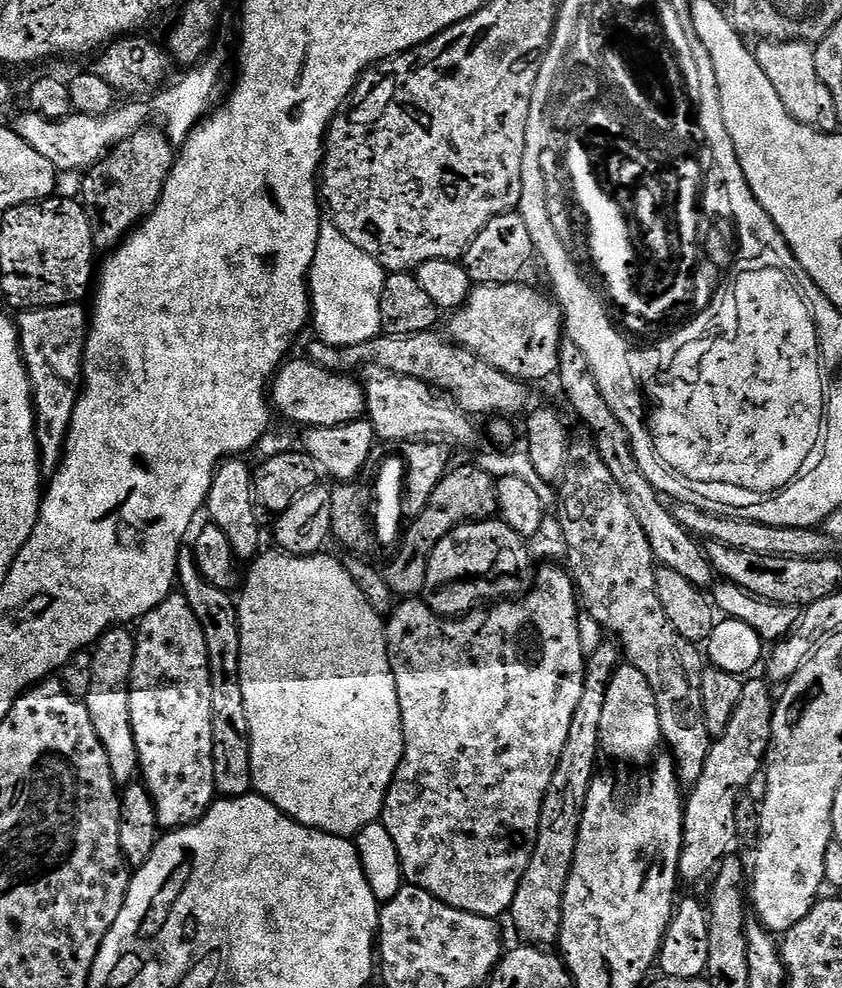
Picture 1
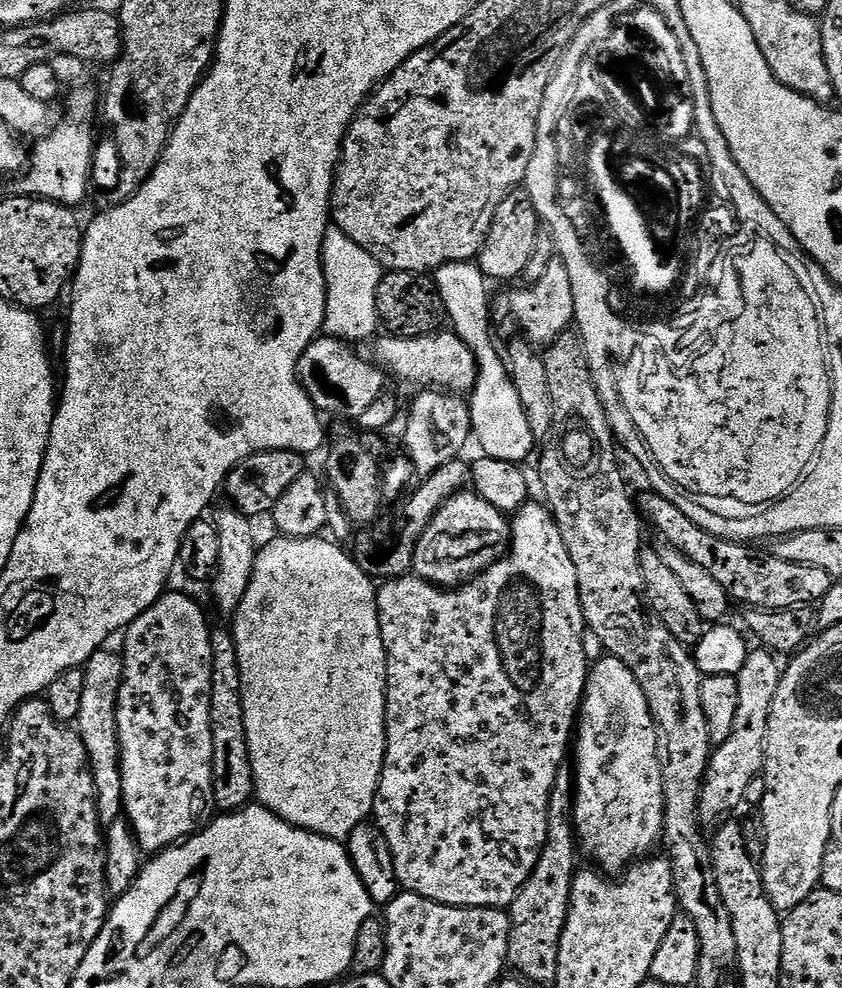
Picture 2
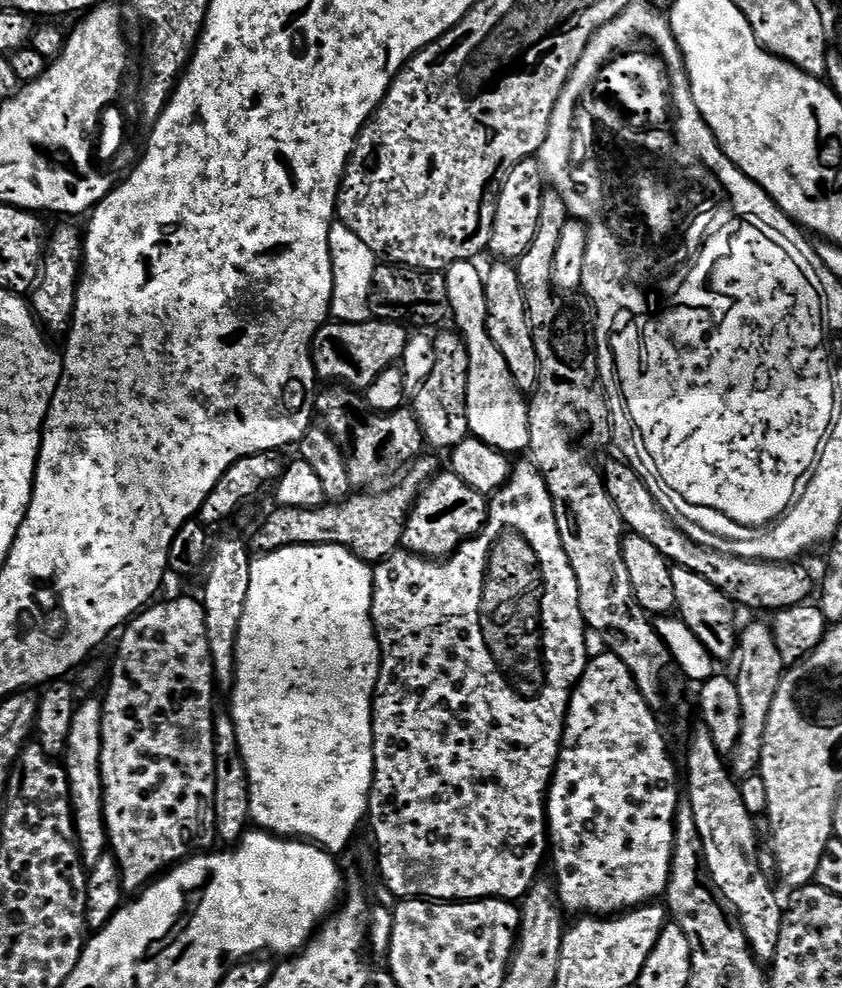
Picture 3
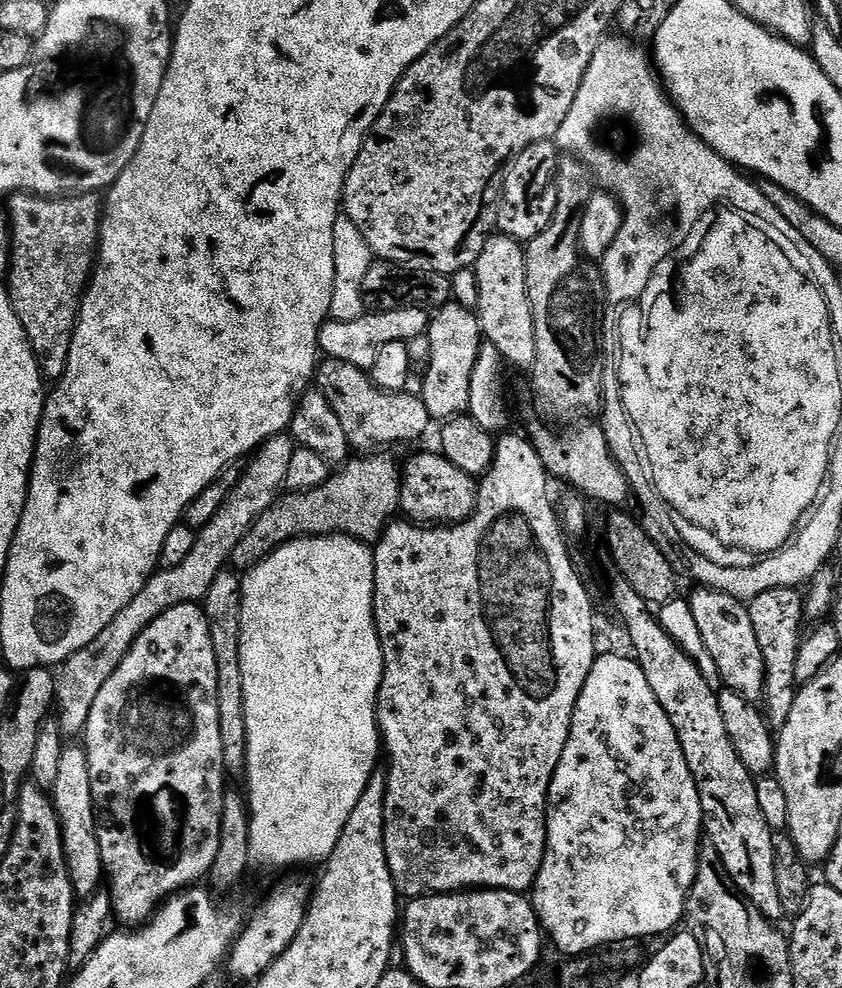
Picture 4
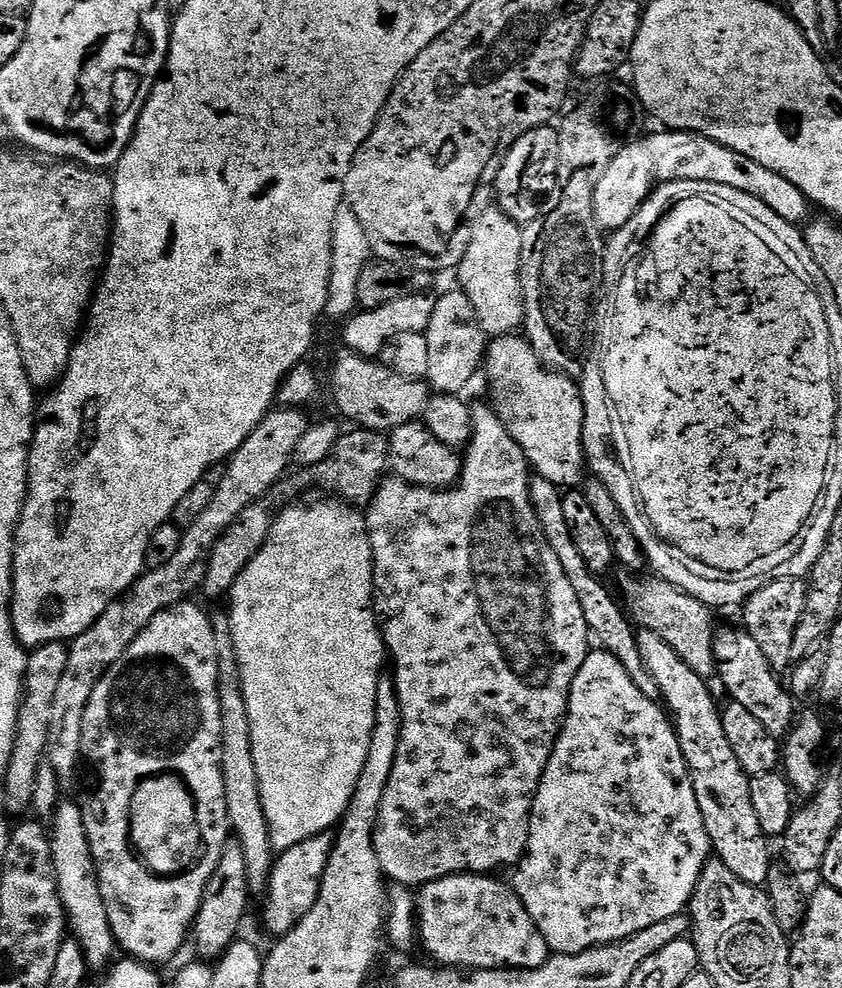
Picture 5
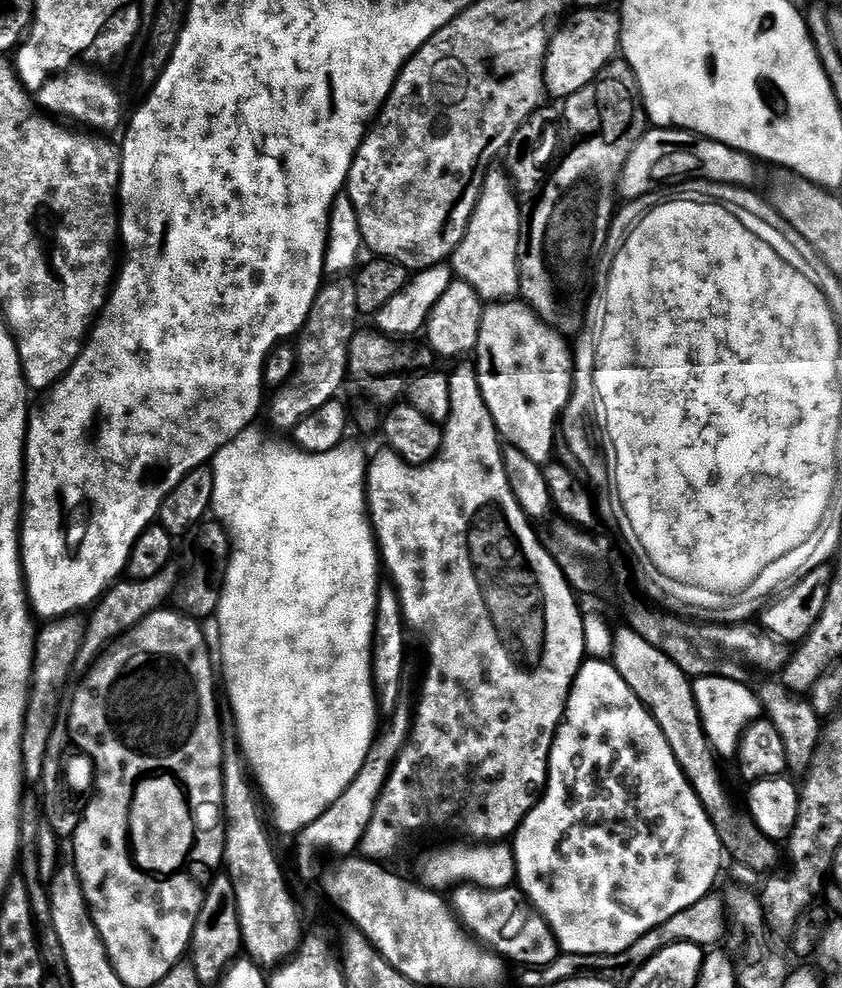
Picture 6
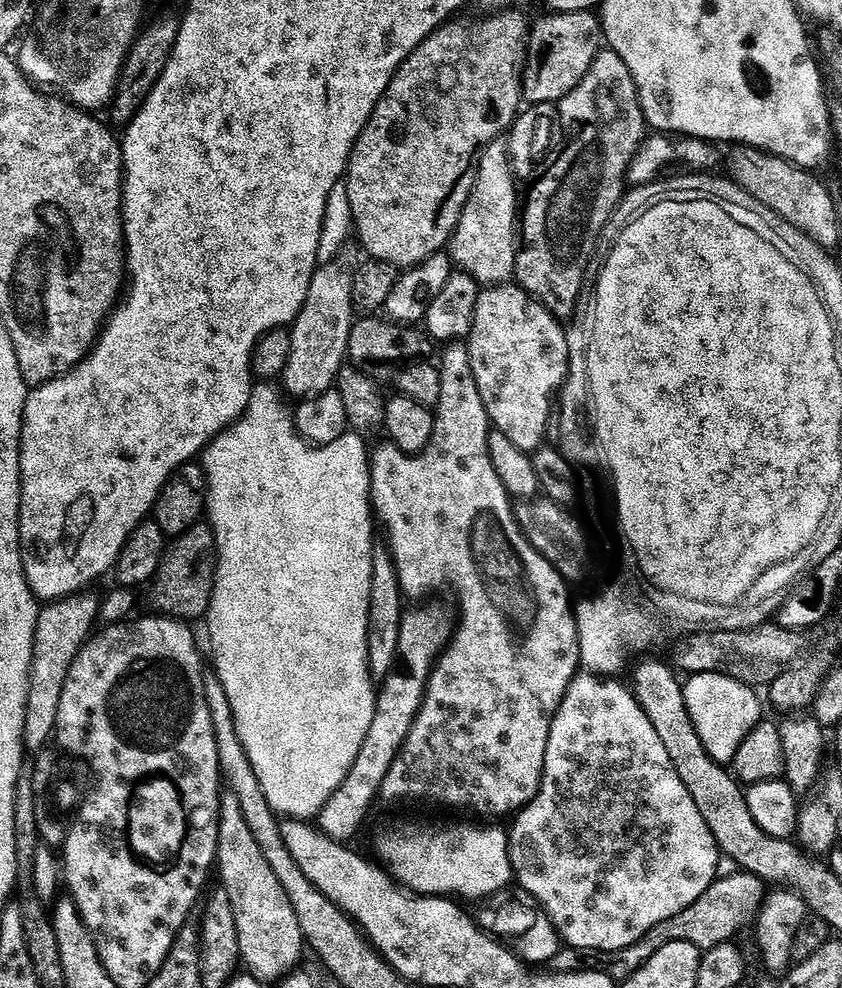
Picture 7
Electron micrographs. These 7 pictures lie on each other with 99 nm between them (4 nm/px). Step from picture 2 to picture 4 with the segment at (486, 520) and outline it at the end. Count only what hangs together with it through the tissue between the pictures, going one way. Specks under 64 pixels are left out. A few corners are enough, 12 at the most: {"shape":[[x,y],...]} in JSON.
{"shape":[[439,451],[402,464],[399,511],[425,526],[459,524],[473,477]]}

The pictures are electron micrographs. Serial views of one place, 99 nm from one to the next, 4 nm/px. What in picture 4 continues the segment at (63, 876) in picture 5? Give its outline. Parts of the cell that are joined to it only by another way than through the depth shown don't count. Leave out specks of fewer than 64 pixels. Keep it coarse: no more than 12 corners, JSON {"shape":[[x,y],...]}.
{"shape":[[65,746],[50,795],[77,897],[105,874],[86,747]]}

